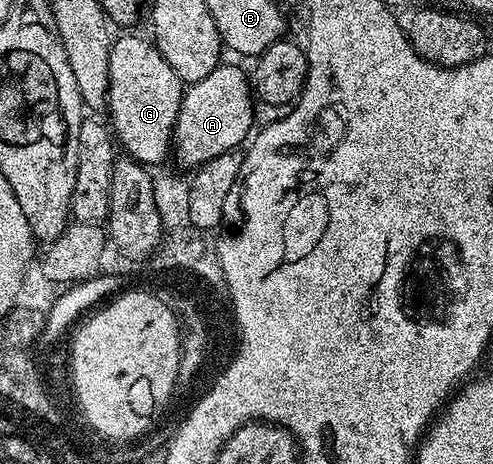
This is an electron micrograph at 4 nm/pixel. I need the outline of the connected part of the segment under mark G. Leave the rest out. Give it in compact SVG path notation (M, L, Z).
M120 36L113 40L108 60L106 113L112 116L110 129L119 148L124 148L131 160L139 161L145 167L153 167L167 157L169 160L172 132L185 88L184 82L174 75L174 67L162 59L151 40Z

